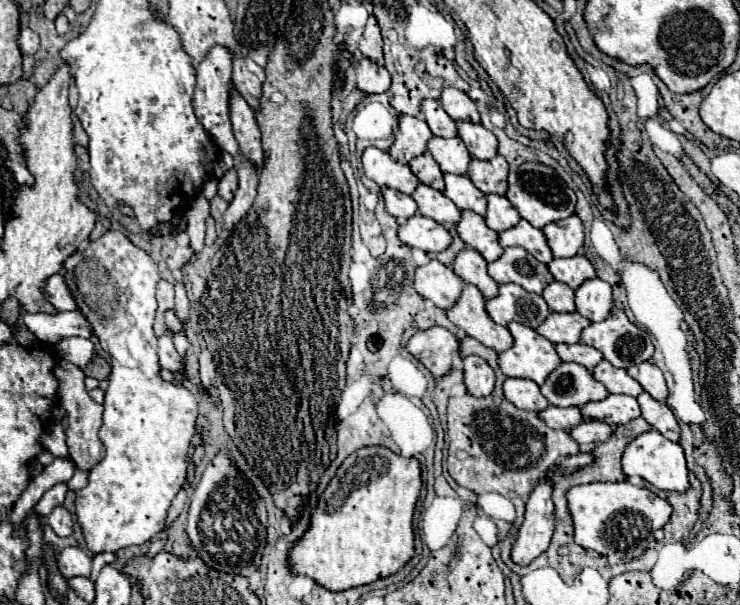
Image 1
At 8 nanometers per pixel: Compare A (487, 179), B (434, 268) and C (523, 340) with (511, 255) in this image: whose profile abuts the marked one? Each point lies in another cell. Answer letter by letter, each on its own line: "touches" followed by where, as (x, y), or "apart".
A: apart
B: apart
C: apart

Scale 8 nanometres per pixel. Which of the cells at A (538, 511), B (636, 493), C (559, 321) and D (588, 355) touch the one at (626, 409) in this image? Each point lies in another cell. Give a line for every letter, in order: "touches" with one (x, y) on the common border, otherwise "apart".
A: apart
B: apart
C: apart
D: apart

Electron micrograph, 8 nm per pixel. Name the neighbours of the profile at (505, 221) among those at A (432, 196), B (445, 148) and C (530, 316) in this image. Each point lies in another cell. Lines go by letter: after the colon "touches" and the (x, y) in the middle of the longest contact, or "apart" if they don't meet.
A: apart
B: apart
C: apart

